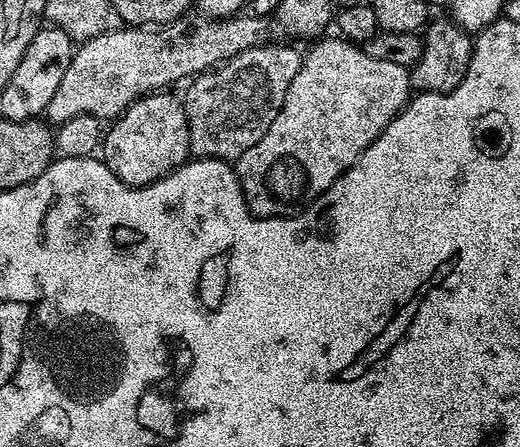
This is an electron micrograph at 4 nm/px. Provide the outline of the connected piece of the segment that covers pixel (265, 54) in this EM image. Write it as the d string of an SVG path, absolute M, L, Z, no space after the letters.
M267 47L246 48L241 54L195 76L186 85L183 109L189 122L192 157L234 162L249 146L257 146L265 138L265 130L273 126L273 118L277 118L285 94L303 64L303 56L295 48Z

